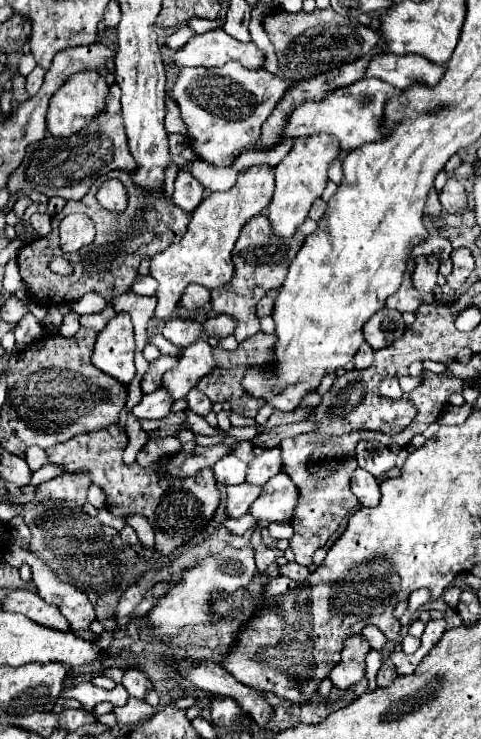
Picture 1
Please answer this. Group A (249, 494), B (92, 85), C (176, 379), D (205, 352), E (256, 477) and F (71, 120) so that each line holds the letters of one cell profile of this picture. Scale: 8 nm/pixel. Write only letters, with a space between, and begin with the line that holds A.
A
B F
C D
E

